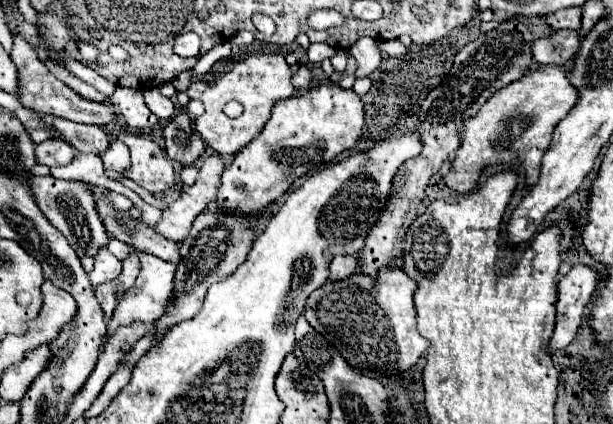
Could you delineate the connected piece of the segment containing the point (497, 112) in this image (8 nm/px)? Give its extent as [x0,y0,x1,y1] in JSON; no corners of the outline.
[446,62,578,192]

